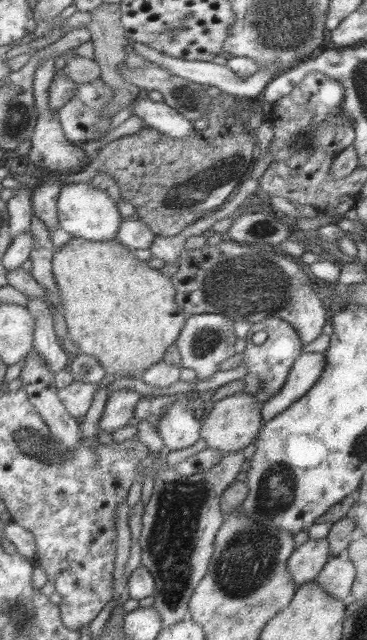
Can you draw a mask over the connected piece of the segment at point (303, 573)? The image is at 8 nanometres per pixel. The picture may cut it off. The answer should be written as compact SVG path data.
M323 537L323 539L309 538L295 548L290 555L287 567L297 586L317 579L321 569L331 557L329 546L327 537Z

